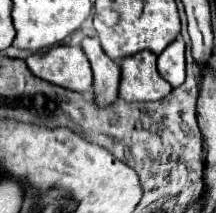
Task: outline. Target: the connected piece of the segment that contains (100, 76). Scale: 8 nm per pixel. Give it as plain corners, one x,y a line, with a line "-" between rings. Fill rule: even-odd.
84,37
82,41
82,51
86,53
92,73
94,73
94,83
92,83
92,93
96,105
102,107
112,107
118,99
118,87
120,87
120,65
112,61
100,47
98,39

